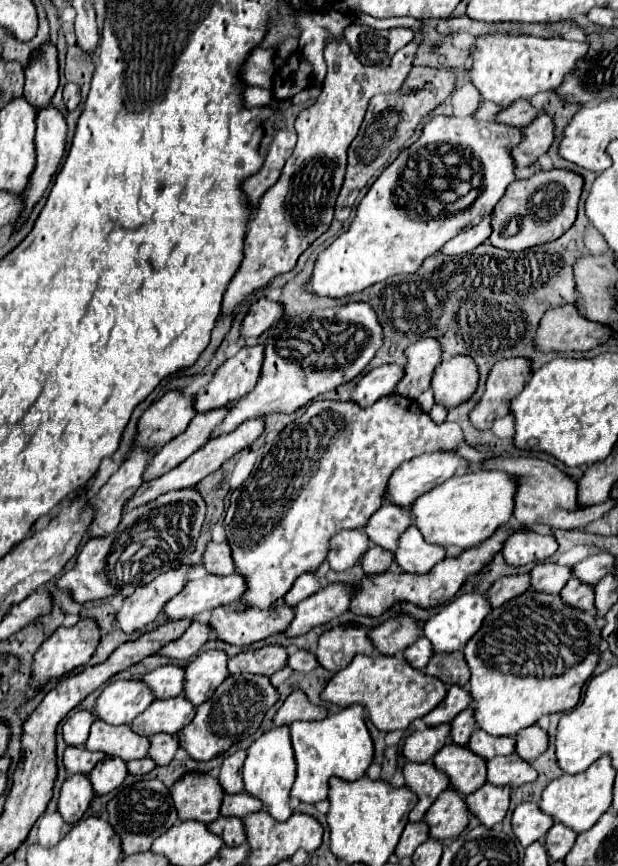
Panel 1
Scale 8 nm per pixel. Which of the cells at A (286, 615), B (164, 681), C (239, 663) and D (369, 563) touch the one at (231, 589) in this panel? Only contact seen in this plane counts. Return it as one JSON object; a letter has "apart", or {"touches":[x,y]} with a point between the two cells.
{"A":{"touches":[223,604]},"B":"apart","C":"apart","D":"apart"}

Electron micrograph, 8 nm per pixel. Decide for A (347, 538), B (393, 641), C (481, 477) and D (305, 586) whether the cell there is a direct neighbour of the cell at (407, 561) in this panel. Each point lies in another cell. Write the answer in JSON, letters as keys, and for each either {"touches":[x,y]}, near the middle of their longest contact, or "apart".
{"A":"apart","B":"apart","C":{"touches":[425,539]},"D":"apart"}

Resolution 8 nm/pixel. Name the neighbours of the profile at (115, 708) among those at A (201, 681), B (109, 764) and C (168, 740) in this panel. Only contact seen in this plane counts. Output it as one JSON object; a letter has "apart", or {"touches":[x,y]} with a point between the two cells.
{"A":"apart","B":"apart","C":"apart"}

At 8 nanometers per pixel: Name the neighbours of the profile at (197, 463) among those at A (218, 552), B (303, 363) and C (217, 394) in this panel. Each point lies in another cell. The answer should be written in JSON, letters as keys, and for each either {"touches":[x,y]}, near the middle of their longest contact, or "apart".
{"A":"apart","B":{"touches":[238,426]},"C":"apart"}

